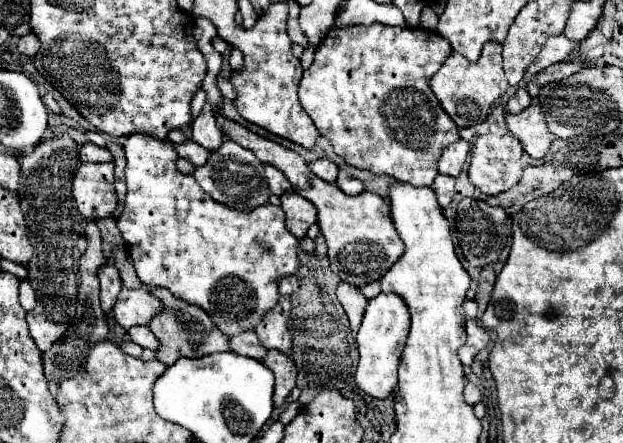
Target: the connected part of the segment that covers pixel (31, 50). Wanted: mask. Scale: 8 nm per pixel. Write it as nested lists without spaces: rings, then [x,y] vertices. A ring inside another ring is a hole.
[[[29,33],[29,35],[21,37],[19,43],[17,43],[17,49],[19,49],[19,53],[33,57],[39,51],[39,39],[37,39],[37,35],[35,33]]]

